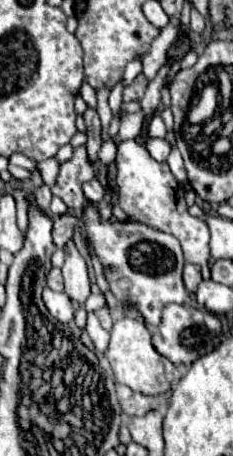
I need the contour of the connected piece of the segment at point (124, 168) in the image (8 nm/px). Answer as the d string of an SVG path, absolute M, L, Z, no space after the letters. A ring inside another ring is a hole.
M121 140L117 142L117 202L127 214L131 222L147 224L159 232L173 234L183 248L185 262L199 264L203 274L210 274L209 258L209 228L201 218L195 218L187 212L185 194L179 188L179 182L171 174L167 162L157 162L151 158L145 146L137 144L135 140Z

